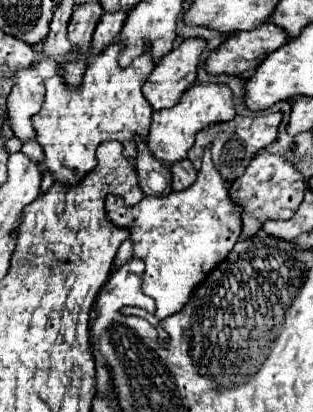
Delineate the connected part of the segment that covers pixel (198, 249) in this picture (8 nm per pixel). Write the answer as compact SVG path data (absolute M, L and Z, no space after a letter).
M203 156L203 168L193 186L185 192L171 192L163 198L145 196L133 208L125 206L119 196L109 194L105 200L105 210L109 222L117 228L129 230L133 242L133 256L145 262L141 288L147 296L155 300L155 314L147 314L139 308L123 308L123 314L141 316L149 320L157 330L161 340L167 340L167 332L161 328L161 320L179 312L185 300L193 296L193 288L229 256L233 244L241 234L241 208L231 202L229 190L213 166L209 156Z

